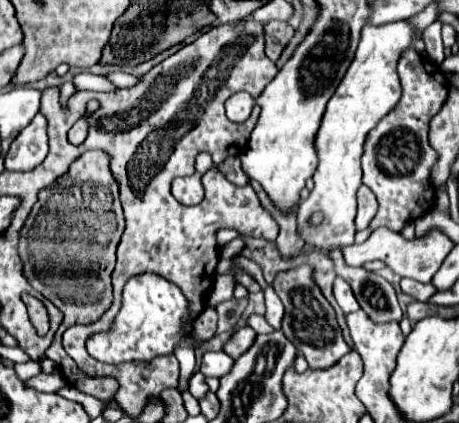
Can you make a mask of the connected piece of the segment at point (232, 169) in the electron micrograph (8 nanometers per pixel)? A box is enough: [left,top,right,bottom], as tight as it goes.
[219,158,249,186]

